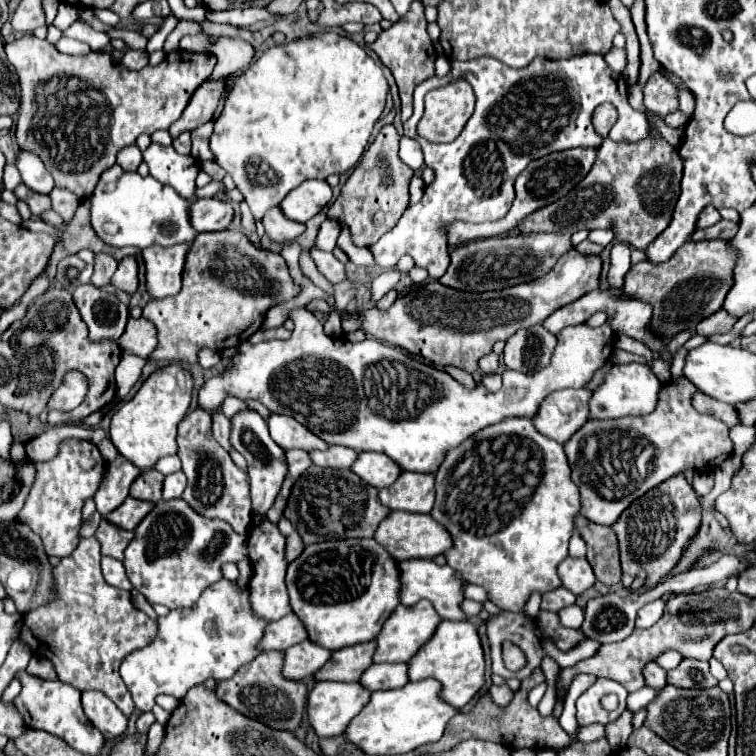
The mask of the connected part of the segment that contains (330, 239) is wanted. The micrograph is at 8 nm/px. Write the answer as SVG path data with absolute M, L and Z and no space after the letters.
M324 221L318 235L316 235L316 249L320 251L334 251L336 249L336 241L338 241L338 235L340 235L340 225L334 223L334 221Z

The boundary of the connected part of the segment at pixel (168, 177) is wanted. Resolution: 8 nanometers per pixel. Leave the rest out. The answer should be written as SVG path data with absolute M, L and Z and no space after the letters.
M152 143L144 151L144 161L156 181L170 185L186 201L196 199L196 177L200 173L200 163L194 161L194 157L178 155L174 147Z

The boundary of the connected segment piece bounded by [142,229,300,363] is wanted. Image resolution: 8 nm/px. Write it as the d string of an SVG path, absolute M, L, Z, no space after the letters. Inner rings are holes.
M216 231L216 233L200 233L194 239L194 245L186 257L186 269L182 273L182 289L174 297L164 299L152 299L144 307L142 317L152 321L158 331L158 347L150 355L154 361L182 361L182 363L194 363L194 357L202 345L210 345L214 351L222 351L226 347L234 347L242 341L246 341L254 331L260 329L266 311L278 303L288 301L294 295L300 293L300 287L294 285L288 265L282 259L282 255L272 251L262 251L254 247L246 235L240 231ZM224 279L252 279L252 289L238 289L232 285L226 285Z

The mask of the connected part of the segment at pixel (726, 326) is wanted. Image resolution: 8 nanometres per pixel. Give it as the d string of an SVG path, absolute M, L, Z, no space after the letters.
M720 309L718 313L714 313L714 315L706 317L704 321L700 321L698 327L696 327L696 331L698 331L698 335L728 333L728 331L732 331L732 327L734 327L736 321L738 321L738 319L736 319L734 315L730 315L726 309Z

